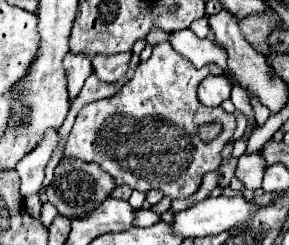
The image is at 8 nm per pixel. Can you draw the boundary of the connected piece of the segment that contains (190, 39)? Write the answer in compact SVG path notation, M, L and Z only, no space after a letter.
M191 30L173 32L169 42L171 42L173 50L177 50L185 58L189 58L195 68L203 68L205 64L213 62L219 68L223 68L224 73L227 74L227 50L221 48L219 44L215 44L207 38L201 40Z

